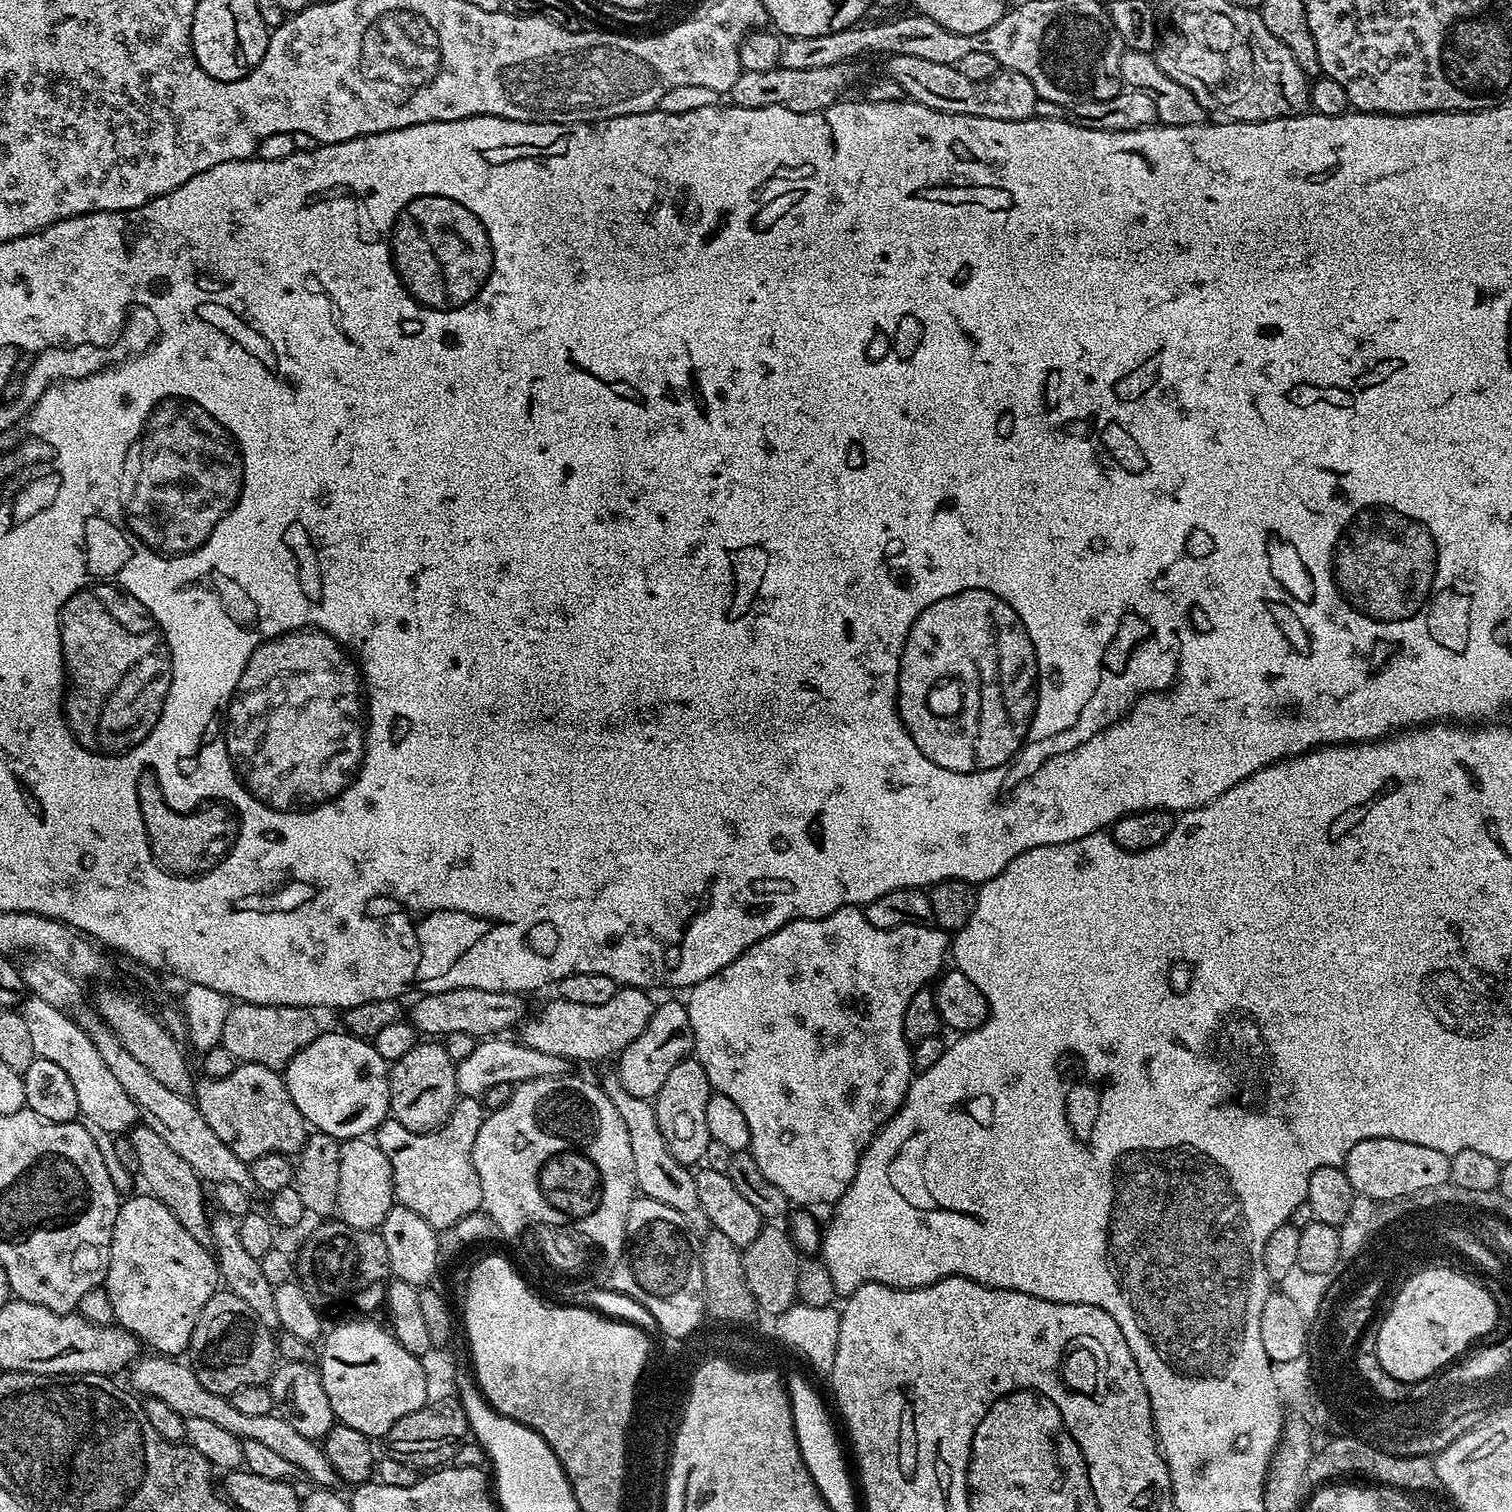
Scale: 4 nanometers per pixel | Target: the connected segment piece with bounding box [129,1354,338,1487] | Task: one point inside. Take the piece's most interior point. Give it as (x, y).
(175, 1383)

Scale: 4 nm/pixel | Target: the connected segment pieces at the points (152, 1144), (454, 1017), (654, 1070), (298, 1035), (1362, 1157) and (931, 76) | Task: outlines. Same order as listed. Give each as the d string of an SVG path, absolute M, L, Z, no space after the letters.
M136 1126L130 1132L134 1146L138 1150L138 1166L135 1171L144 1179L147 1191L158 1202L162 1202L190 1230L199 1244L207 1245L210 1240L210 1216L204 1213L204 1188L200 1176L159 1134L147 1126Z
M451 988L445 992L430 992L419 997L420 1001L410 1008L410 1022L416 1027L417 1033L428 1038L447 1037L450 1034L470 1034L477 1038L492 1038L504 1034L507 1028L515 1029L525 1019L523 995L515 992L491 992L477 988Z
M668 1000L665 1004L657 1003L646 1030L626 1046L618 1057L620 1065L614 1069L620 1085L634 1098L652 1100L658 1090L662 1090L662 1082L666 1082L670 1070L678 1066L678 1062L689 1059L694 1052L694 1030L690 1026L690 1014L687 1003Z
M236 1002L226 1018L220 1042L222 1047L230 1050L230 1054L234 1054L239 1063L282 1070L291 1062L294 1054L298 1054L298 1050L310 1046L310 1042L320 1035L322 1025L312 1016L315 1015L309 1009L298 1006L262 1006Z
M1366 1138L1346 1154L1342 1169L1357 1197L1385 1202L1399 1195L1411 1195L1422 1188L1449 1183L1450 1157L1442 1150L1402 1142L1394 1138Z
M893 56L887 61L887 75L905 88L907 99L922 106L950 114L966 114L974 118L998 118L1002 122L1018 122L1035 117L1035 103L1041 100L1026 74L1001 70L985 80L966 78L954 64L926 62L926 58Z

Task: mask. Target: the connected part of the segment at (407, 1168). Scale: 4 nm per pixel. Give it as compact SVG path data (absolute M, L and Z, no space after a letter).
M466 1096L457 1099L456 1108L446 1123L434 1132L411 1132L391 1118L381 1122L374 1139L382 1154L390 1158L395 1203L414 1210L414 1214L426 1218L437 1230L454 1226L454 1222L466 1218L466 1214L481 1211L482 1182L478 1182L478 1170L474 1170L472 1151L485 1115L483 1103L477 1097Z

